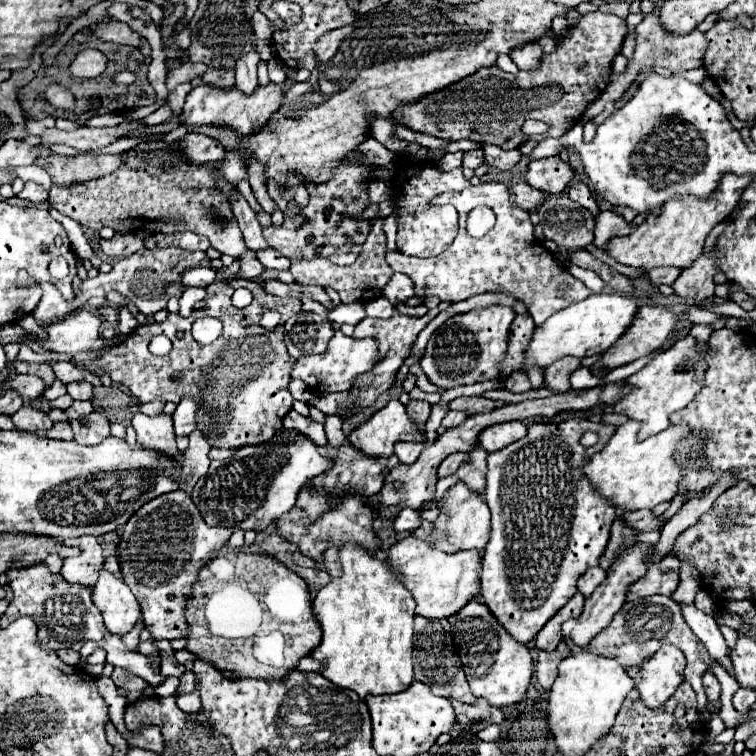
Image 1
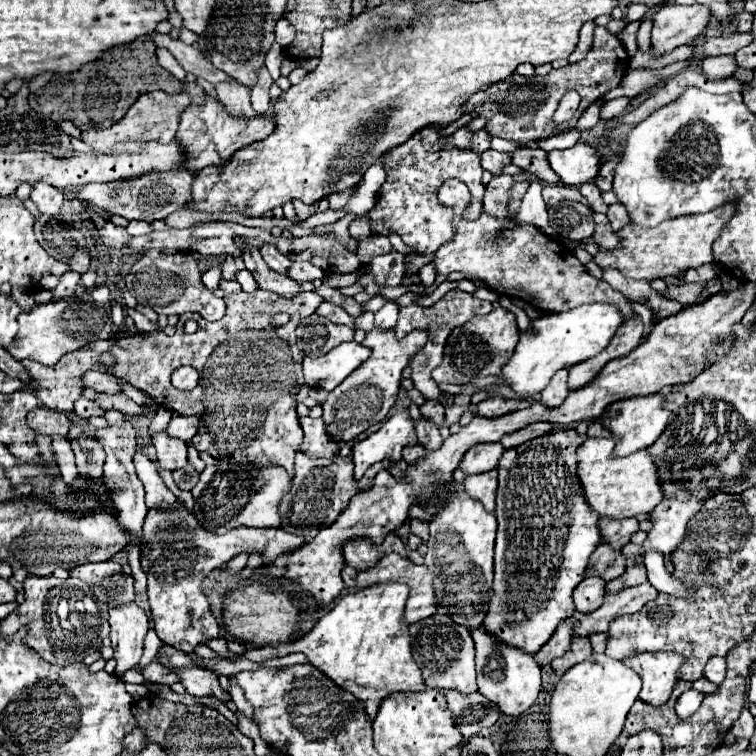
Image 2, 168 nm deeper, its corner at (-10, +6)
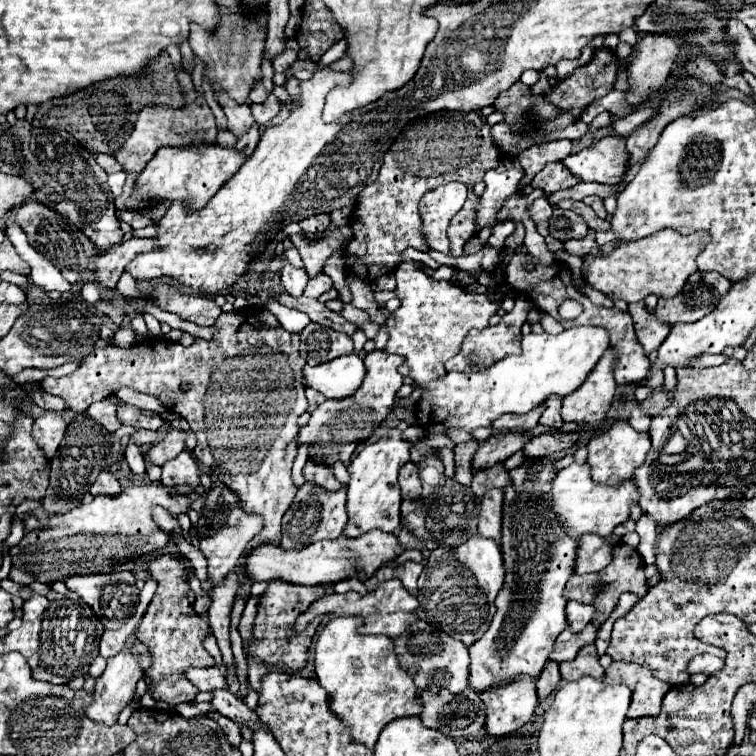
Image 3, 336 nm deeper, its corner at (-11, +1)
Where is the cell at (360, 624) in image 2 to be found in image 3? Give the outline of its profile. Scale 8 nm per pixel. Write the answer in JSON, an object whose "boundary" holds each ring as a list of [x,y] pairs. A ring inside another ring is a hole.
{"boundary":[[[357,615],[333,617],[331,621],[327,621],[315,645],[315,673],[317,673],[319,685],[329,695],[331,711],[347,727],[351,727],[351,735],[357,743],[363,743],[369,749],[373,749],[385,723],[403,715],[421,715],[423,703],[421,703],[421,697],[417,693],[419,689],[415,687],[411,673],[399,663],[399,655],[395,653],[393,639],[389,639],[387,635],[361,635],[359,633],[361,625],[363,625],[363,619],[359,619]]]}

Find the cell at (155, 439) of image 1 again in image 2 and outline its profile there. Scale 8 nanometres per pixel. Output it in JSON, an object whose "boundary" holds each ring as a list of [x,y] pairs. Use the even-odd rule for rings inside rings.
{"boundary":[[[160,432],[152,438],[156,454],[158,454],[158,464],[162,470],[178,470],[188,464],[186,456],[186,444],[182,440],[170,438],[166,432]]]}

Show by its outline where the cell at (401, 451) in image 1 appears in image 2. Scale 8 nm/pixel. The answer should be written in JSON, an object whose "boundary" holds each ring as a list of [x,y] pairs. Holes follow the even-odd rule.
{"boundary":[[[420,444],[408,446],[408,448],[402,450],[402,460],[404,460],[408,466],[414,466],[414,462],[420,462],[424,456],[426,456],[426,450],[424,450]]]}

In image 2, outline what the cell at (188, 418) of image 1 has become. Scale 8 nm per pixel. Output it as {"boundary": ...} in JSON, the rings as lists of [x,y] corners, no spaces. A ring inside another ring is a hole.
{"boundary":[[[174,416],[166,432],[182,442],[190,442],[192,436],[198,432],[198,418],[196,416]]]}

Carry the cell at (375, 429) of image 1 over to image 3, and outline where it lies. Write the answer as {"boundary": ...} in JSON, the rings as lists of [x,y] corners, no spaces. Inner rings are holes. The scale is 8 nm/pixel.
{"boundary":[[[397,427],[391,429],[389,437],[383,437],[371,445],[365,445],[365,449],[347,465],[351,471],[351,481],[347,485],[347,513],[349,523],[343,531],[347,537],[359,537],[367,531],[381,529],[385,533],[393,533],[397,527],[401,527],[401,489],[397,483],[397,473],[401,469],[401,463],[409,461],[413,443],[401,437],[401,431]]]}

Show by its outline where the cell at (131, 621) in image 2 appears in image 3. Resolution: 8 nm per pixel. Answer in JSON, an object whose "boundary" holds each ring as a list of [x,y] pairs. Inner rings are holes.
{"boundary":[[[125,643],[123,649],[107,659],[105,673],[97,679],[95,703],[87,709],[87,715],[95,721],[115,723],[121,709],[133,699],[135,683],[143,677],[139,665],[141,655],[133,653],[133,643]]]}

